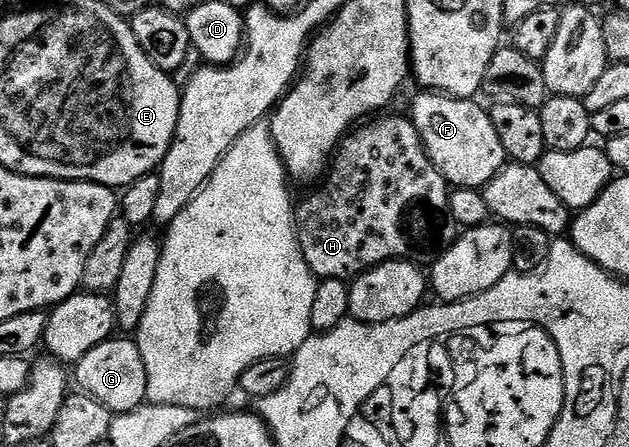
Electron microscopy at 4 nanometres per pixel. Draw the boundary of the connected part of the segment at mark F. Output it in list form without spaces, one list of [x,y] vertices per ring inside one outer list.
[[[419,91],[419,96],[410,104],[408,118],[416,126],[428,158],[440,170],[446,183],[454,188],[485,189],[496,174],[505,168],[508,161],[504,145],[492,126],[489,111],[481,108],[477,99],[461,100],[444,92]]]

